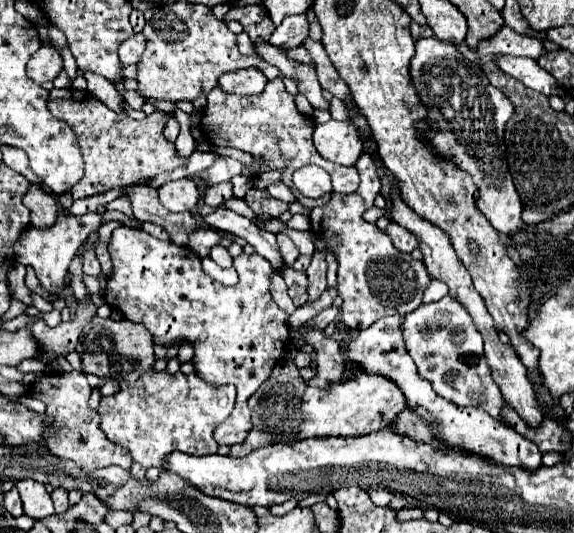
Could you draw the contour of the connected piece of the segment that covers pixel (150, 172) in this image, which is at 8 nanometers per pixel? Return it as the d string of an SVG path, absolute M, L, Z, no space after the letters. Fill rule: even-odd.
M53 88L47 100L49 100L47 106L51 114L59 120L65 120L75 130L79 138L81 154L85 158L85 176L71 190L75 200L105 192L107 176L109 180L115 180L119 186L125 186L137 178L153 178L157 174L163 174L163 172L169 172L173 168L187 164L187 160L177 156L175 144L163 136L163 130L165 130L165 124L171 112L155 110L143 120L131 120L129 116L117 114L111 108L107 108L93 94L75 90L75 88L63 88L63 90ZM107 156L111 156L109 162L107 162Z

